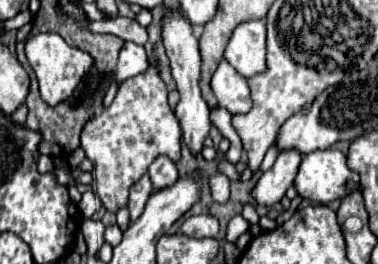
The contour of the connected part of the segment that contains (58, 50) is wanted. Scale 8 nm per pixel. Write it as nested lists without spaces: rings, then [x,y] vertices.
[[[39,33],[39,35],[29,37],[25,41],[25,55],[27,55],[27,61],[33,67],[37,79],[39,79],[41,99],[51,107],[67,101],[73,95],[79,81],[93,67],[91,55],[87,55],[85,51],[81,51],[77,47],[67,47],[67,43],[55,33]]]

